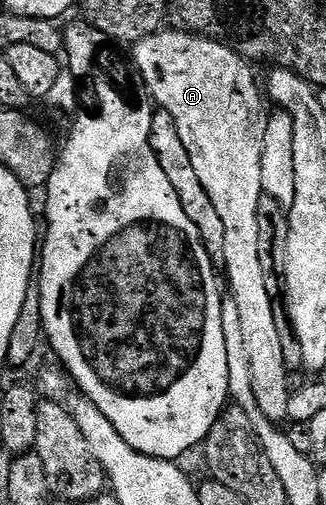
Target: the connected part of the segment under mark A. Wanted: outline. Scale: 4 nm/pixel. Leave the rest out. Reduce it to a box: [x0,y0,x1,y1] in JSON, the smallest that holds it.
[132,30,291,422]

